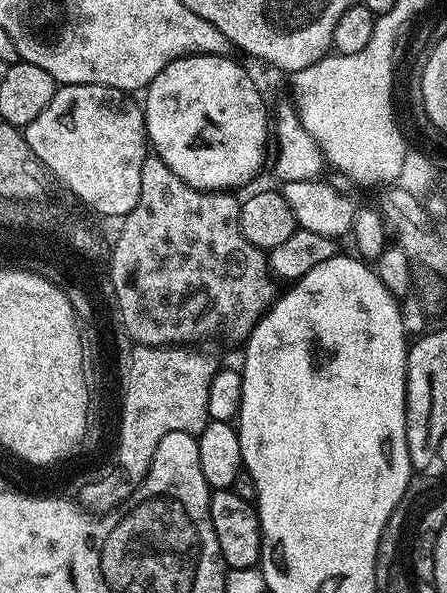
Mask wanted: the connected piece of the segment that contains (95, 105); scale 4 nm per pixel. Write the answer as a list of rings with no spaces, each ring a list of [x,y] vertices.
[[[99,84],[58,85],[51,104],[47,104],[47,108],[43,108],[43,112],[39,112],[39,116],[35,116],[35,120],[31,120],[31,124],[23,130],[38,163],[64,189],[75,192],[77,202],[82,207],[90,206],[97,214],[124,216],[131,212],[131,208],[135,208],[139,200],[139,175],[143,173],[147,135],[142,103],[133,98],[136,97],[126,91]]]

